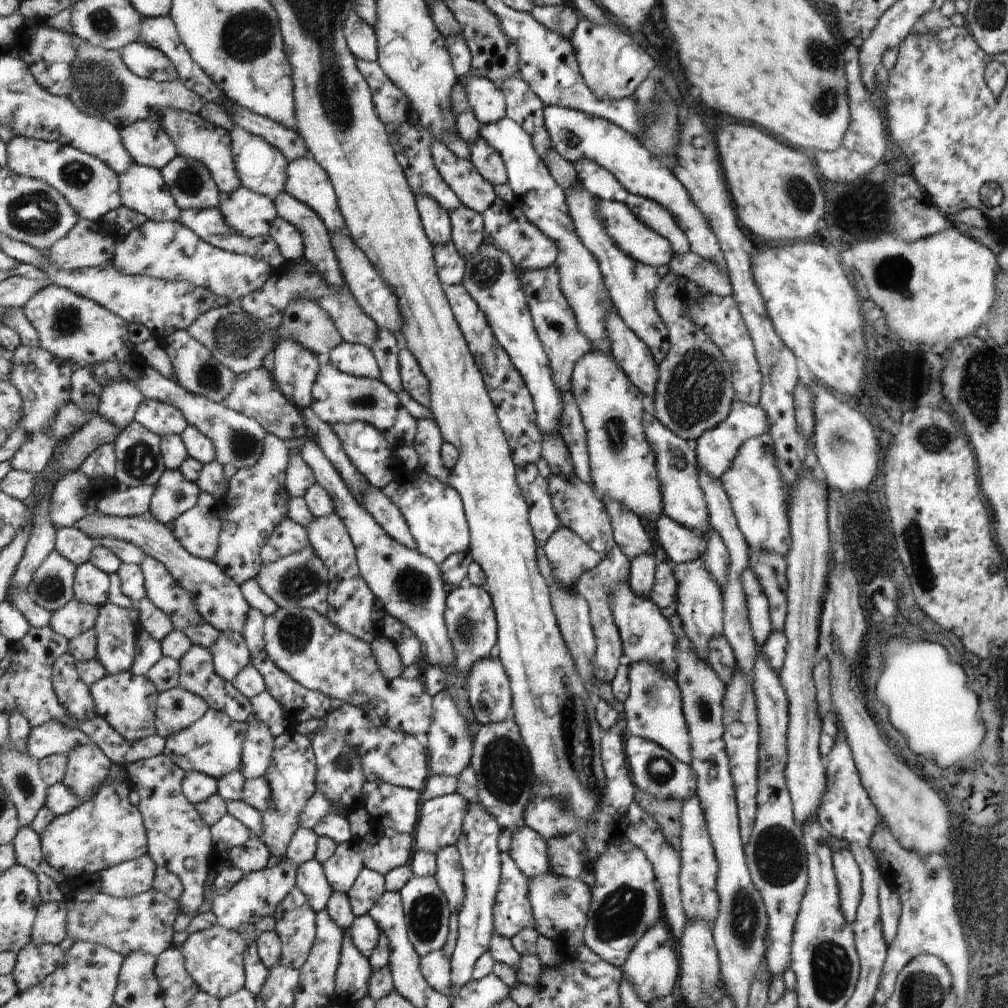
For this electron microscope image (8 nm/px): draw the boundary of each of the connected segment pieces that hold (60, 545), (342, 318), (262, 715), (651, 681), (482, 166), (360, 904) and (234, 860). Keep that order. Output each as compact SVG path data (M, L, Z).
M63 527L56 530L55 550L74 565L82 565L89 561L94 540L90 539L75 527Z
M305 259L302 260L302 264L288 264L286 263L282 268L282 276L279 272L271 275L269 280L266 280L265 287L260 288L257 292L250 292L250 295L244 296L241 299L241 306L245 312L248 312L254 318L260 318L266 322L268 330L272 332L278 332L278 324L282 322L282 314L288 307L288 304L296 298L306 298L306 300L314 300L318 302L321 308L326 310L328 316L332 322L334 322L336 329L343 341L351 344L363 345L368 348L371 347L376 339L378 328L376 324L369 318L357 304L355 296L349 292L346 282L342 282L343 286L334 288L332 284L324 282L324 278L318 272L318 268L307 262Z
M267 691L250 699L250 702L252 702L253 714L258 720L269 726L274 738L290 729L291 725L284 717L282 706Z
M651 663L628 664L629 696L624 702L622 713L625 735L652 740L670 752L681 764L691 765L690 736L684 719L681 691L676 680Z
M480 136L473 143L469 160L477 172L492 184L492 187L507 184L507 171L500 157Z
M364 868L358 874L353 888L347 893L354 917L367 915L377 905L377 901L385 895L385 881L385 876L372 869Z
M252 835L243 846L230 849L228 858L232 868L242 870L243 875L262 871L273 861L270 849L256 835Z

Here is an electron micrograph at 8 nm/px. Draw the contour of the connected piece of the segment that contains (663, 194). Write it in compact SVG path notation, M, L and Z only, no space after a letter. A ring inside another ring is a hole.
M546 106L543 118L553 148L561 158L572 164L582 159L596 161L604 169L608 169L629 194L656 200L658 204L668 208L678 226L684 228L686 238L690 242L690 251L706 260L712 260L720 270L727 270L716 234L706 218L697 210L686 188L675 178L672 170L660 165L660 162L640 145L636 136L630 135L608 120L560 106Z

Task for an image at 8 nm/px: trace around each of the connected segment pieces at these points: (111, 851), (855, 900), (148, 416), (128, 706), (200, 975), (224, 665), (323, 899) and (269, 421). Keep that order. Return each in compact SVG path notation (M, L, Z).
M118 780L102 786L93 799L86 800L73 812L55 816L41 834L46 862L72 881L147 855L148 832L140 810L130 803L130 790L127 780Z
M848 848L834 850L832 863L838 880L842 914L846 916L848 924L853 924L861 900L861 873L858 864Z
M145 398L137 409L134 421L161 438L181 436L182 432L190 426L184 414L176 406L148 398Z
M131 671L108 673L89 688L92 690L96 713L125 740L136 741L156 735L154 720L159 693L145 675L136 675Z
M218 924L192 934L181 946L185 958L185 968L197 982L198 989L218 1000L235 995L245 987L244 954L248 950L248 940L240 933Z
M220 632L209 649L215 672L226 682L234 682L238 674L252 662L248 642L241 633Z
M316 858L298 865L296 887L306 894L316 914L326 908L334 892L324 874L324 866Z
M266 368L245 371L236 376L233 392L221 403L224 407L256 420L267 434L272 434L284 442L304 437L310 432L298 408L281 394L272 374Z

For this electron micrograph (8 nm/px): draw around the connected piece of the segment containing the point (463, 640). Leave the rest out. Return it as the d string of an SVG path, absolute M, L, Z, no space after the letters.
M464 584L459 587L451 587L449 592L448 608L445 612L445 622L448 626L450 639L456 656L456 668L460 674L468 676L468 672L482 660L490 658L492 648L498 640L498 624L496 610L492 610L492 602L488 592L484 588Z

